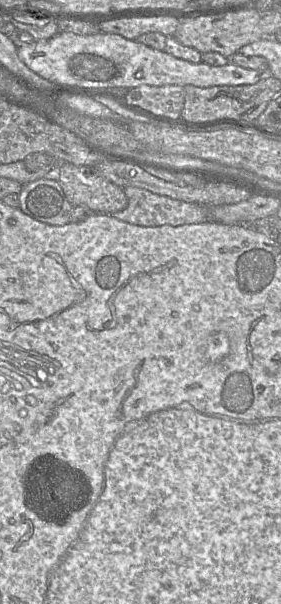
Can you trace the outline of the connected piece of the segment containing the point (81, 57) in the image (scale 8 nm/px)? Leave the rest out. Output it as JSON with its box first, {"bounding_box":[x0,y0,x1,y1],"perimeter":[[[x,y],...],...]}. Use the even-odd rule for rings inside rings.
{"bounding_box":[17,31,265,89],"perimeter":[[[101,31],[91,35],[58,32],[50,39],[33,41],[17,48],[17,54],[30,70],[53,84],[87,88],[132,89],[141,85],[193,85],[203,88],[238,86],[255,84],[262,75],[265,75],[230,61],[223,66],[212,66],[203,61],[192,63],[137,40],[129,40],[119,34]]]}

